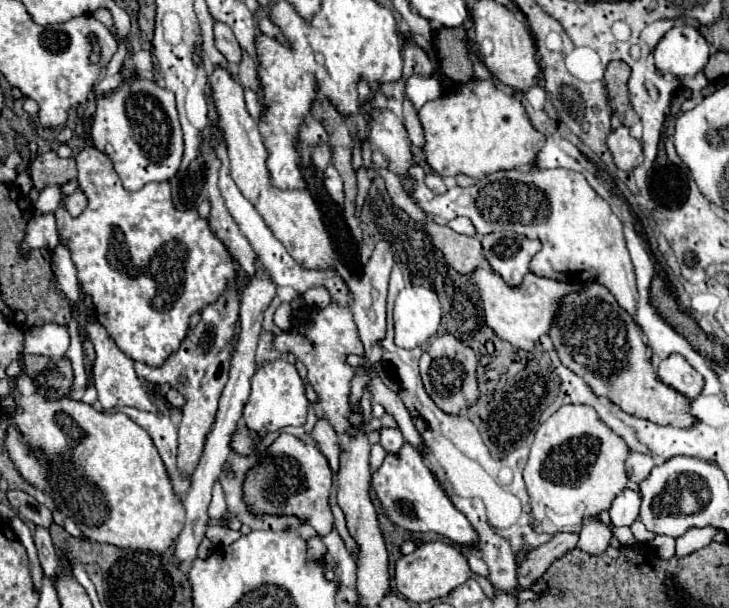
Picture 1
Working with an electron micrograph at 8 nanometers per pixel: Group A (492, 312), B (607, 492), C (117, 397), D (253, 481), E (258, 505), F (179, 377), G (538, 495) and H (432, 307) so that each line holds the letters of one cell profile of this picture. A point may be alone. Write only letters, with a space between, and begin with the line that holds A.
A
B G
C
D E
F
H

